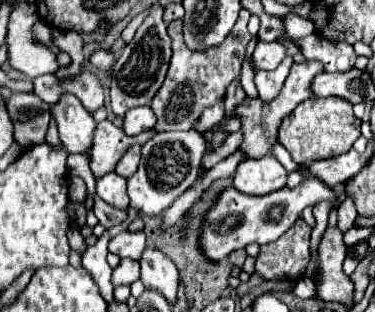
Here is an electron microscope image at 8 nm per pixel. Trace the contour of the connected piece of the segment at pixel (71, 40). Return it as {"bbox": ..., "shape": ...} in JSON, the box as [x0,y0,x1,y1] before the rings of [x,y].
{"bbox":[52,30,82,78],"shape":[[[52,30],[54,34],[54,46],[68,52],[72,58],[72,64],[68,68],[60,68],[56,72],[58,78],[68,78],[72,74],[80,74],[80,66],[82,66],[82,38],[76,32],[60,32],[60,30]]]}

